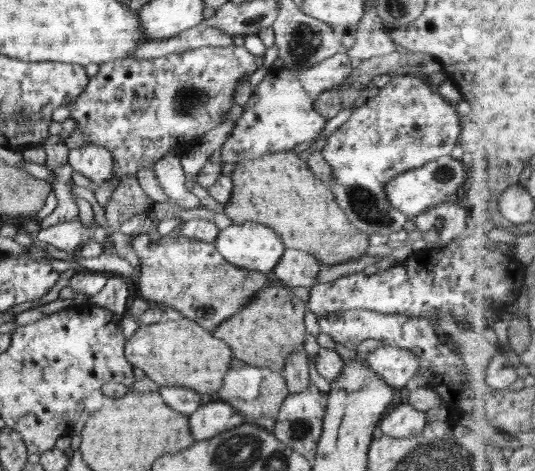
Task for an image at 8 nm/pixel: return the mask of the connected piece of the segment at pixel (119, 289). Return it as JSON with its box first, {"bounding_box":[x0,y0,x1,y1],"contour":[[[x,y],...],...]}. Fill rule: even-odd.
{"bounding_box":[88,275,128,318],"contour":[[[111,275],[108,277],[104,287],[88,301],[94,305],[104,307],[106,311],[112,312],[116,317],[121,318],[126,313],[126,299],[128,295],[128,280],[124,277]]]}

